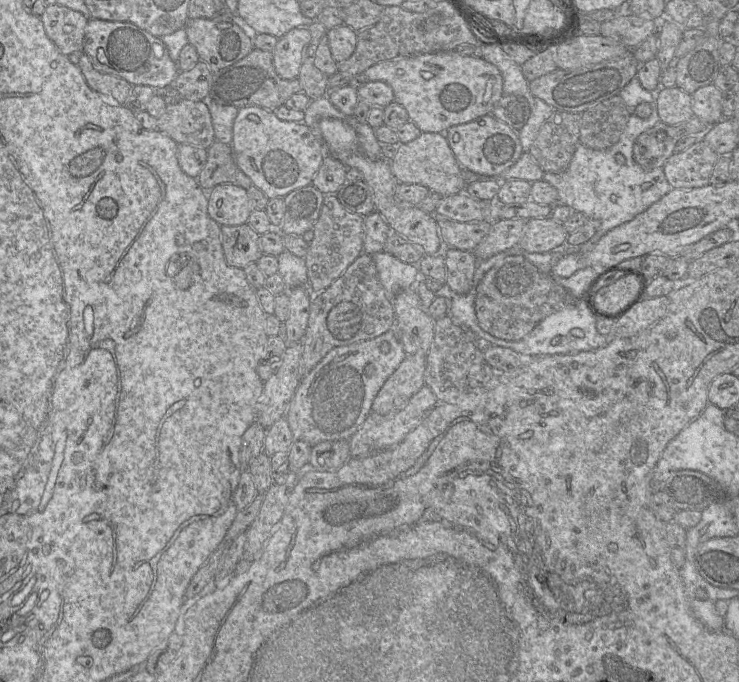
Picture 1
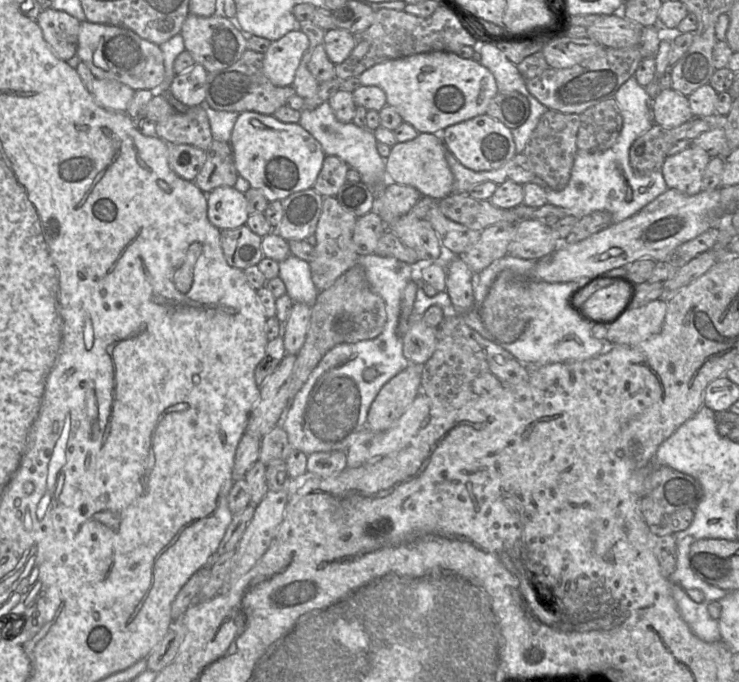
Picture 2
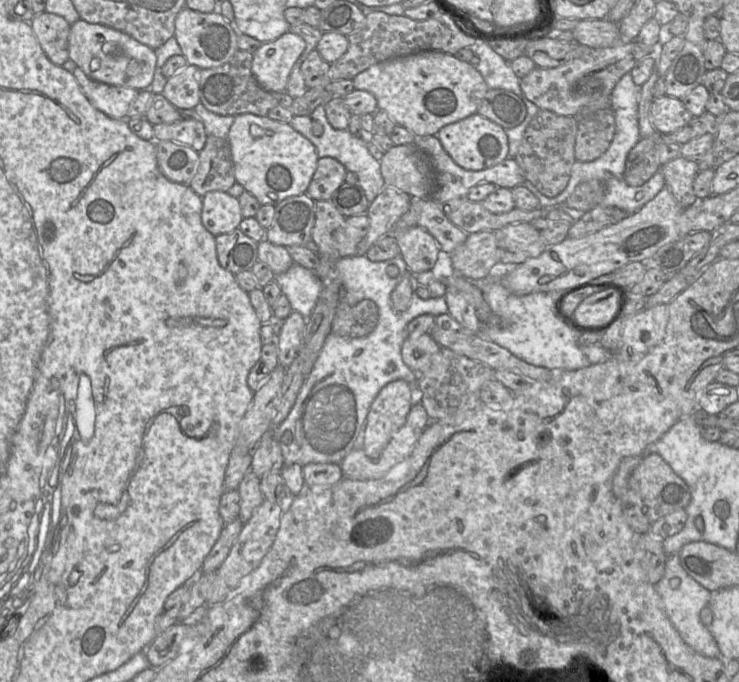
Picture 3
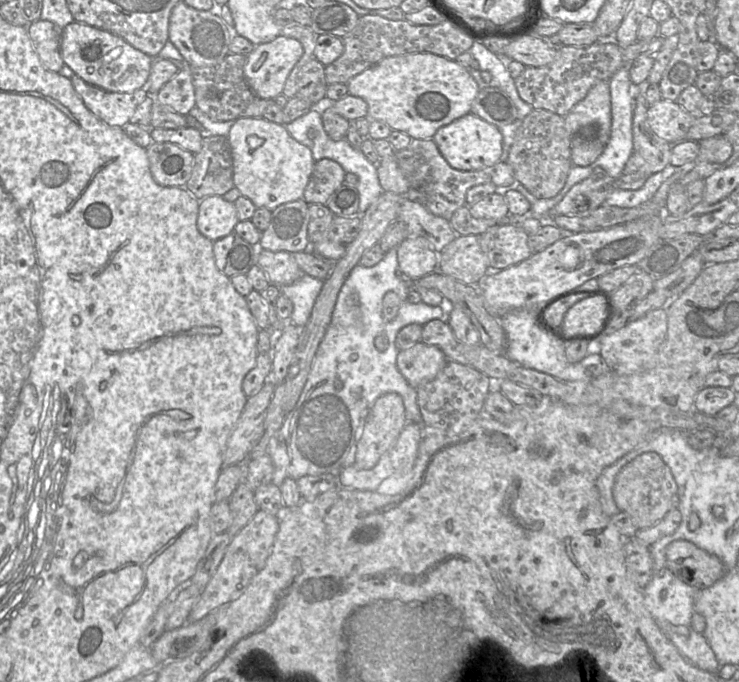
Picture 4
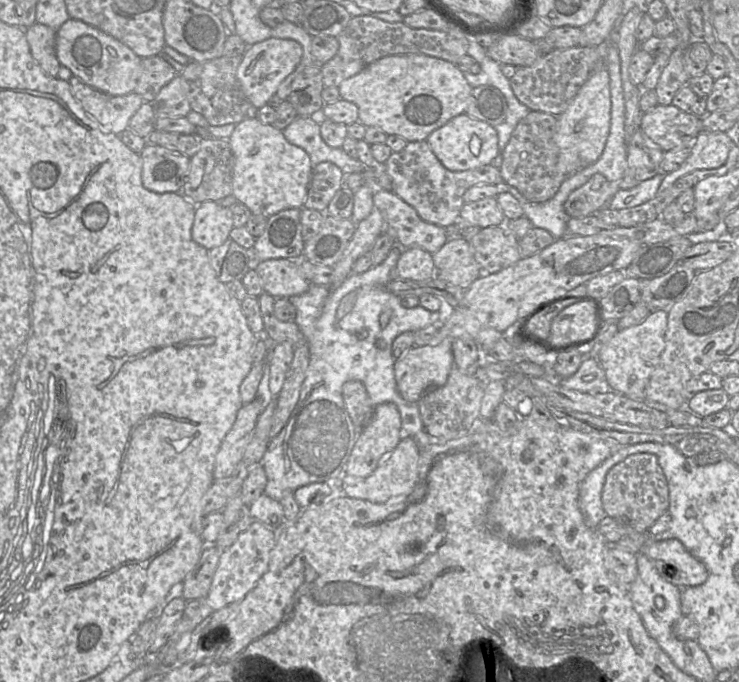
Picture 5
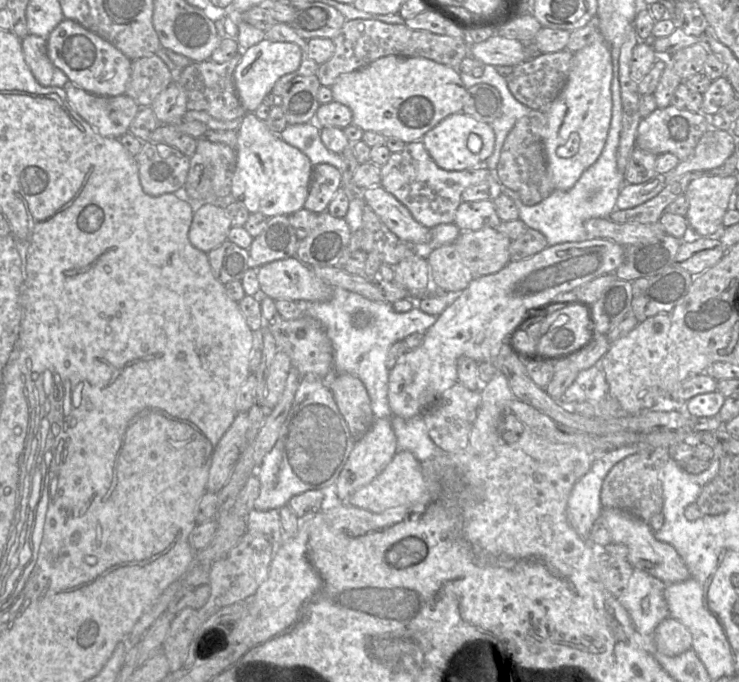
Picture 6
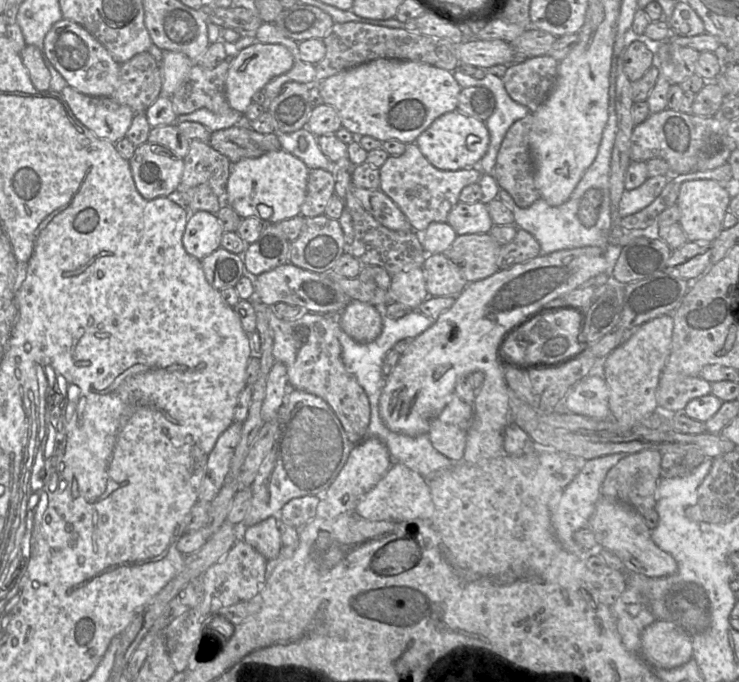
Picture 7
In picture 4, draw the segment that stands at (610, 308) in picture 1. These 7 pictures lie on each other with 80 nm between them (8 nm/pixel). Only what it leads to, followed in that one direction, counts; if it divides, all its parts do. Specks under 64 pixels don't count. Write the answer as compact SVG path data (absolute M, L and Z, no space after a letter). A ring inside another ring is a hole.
M596 293L570 307L560 326L559 335L564 340L588 337L601 327L607 310L607 299Z

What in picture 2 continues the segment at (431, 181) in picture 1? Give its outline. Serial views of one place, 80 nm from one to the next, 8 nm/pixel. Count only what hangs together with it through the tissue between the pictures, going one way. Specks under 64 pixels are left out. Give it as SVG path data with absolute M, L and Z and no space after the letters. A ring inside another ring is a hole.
M419 133L414 139L397 142L385 159L385 171L389 182L412 186L422 196L436 201L453 193L454 176L447 163L446 147L441 134Z

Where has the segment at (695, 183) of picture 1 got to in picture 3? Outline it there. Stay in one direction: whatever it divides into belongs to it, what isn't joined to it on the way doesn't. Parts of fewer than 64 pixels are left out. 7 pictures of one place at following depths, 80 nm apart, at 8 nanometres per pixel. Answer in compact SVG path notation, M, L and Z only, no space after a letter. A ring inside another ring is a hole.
M682 156L674 158L661 166L665 178L665 187L673 194L677 203L686 209L697 199L693 191L693 182L699 173L698 162Z

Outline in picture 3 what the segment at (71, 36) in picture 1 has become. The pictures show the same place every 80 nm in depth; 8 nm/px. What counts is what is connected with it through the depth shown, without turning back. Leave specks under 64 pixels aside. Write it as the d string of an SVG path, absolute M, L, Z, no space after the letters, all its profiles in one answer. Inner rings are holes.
M46 11L36 15L29 23L48 59L55 65L62 66L69 59L71 24L60 15Z

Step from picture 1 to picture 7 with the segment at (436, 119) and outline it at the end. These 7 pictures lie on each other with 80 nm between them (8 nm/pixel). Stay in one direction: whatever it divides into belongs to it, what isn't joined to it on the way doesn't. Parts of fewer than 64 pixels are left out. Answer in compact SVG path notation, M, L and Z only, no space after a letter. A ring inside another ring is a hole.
M385 58L375 59L375 60L366 62L364 64L358 65L356 67L353 67L351 69L341 71L323 80L322 82L320 82L318 84L318 87L320 90L320 94L324 100L324 104L331 105L337 111L341 120L342 127L354 133L358 137L371 136L382 142L385 142L390 139L396 139L404 144L415 142L417 137L425 129L427 129L435 119L437 119L441 115L447 112L457 110L458 96L459 96L460 91L462 90L460 85L454 78L453 72L449 70L438 68L438 67L435 67L426 63L422 63L422 62L416 62L416 61L410 61L410 60L398 60L398 59L385 59Z

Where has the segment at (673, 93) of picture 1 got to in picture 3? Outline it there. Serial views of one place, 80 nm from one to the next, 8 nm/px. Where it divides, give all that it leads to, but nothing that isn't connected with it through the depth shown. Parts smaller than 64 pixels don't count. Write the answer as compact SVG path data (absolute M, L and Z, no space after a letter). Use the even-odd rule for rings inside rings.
M668 95L654 98L650 106L650 116L654 128L661 134L675 132L692 118L682 100Z

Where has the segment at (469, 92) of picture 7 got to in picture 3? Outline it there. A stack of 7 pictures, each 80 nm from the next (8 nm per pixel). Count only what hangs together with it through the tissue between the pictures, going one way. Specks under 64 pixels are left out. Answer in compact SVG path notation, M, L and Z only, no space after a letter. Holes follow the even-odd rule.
M489 88L478 106L477 114L506 130L519 125L525 119L527 109L523 100L513 92Z

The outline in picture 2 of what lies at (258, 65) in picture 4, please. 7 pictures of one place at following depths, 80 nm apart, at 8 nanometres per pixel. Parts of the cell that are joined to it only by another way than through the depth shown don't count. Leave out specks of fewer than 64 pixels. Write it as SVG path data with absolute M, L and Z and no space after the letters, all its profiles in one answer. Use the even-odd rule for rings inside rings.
M300 29L272 41L263 58L263 72L278 87L291 86L309 39Z

